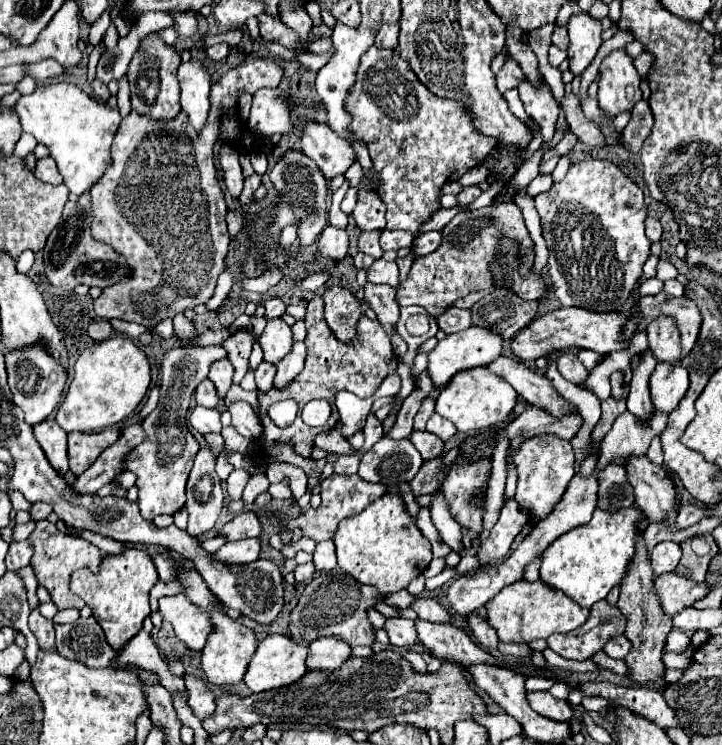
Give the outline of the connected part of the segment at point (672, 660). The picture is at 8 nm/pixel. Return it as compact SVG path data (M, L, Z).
M666 652L663 655L663 662L666 669L681 669L682 671L691 664L691 661L688 658L669 652Z

